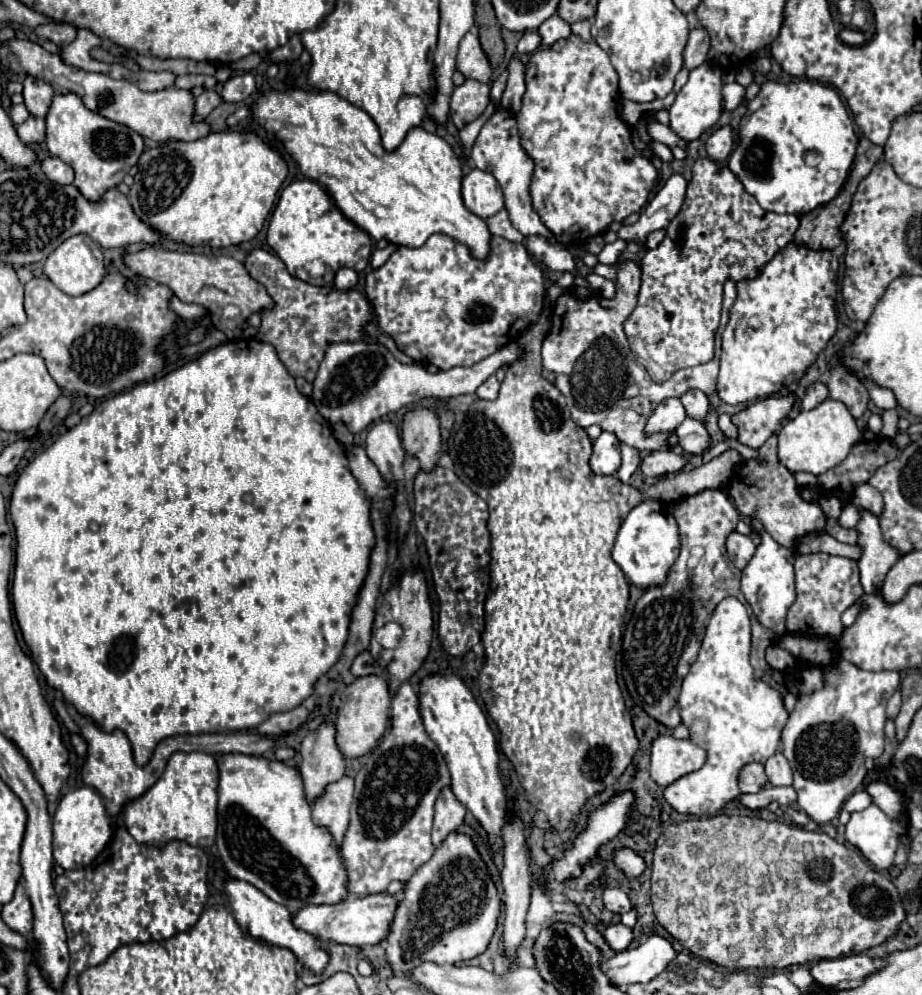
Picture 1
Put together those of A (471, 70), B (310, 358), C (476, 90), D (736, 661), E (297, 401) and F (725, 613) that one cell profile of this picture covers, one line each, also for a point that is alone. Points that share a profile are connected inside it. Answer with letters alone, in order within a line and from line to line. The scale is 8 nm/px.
A
B
C
D F
E

